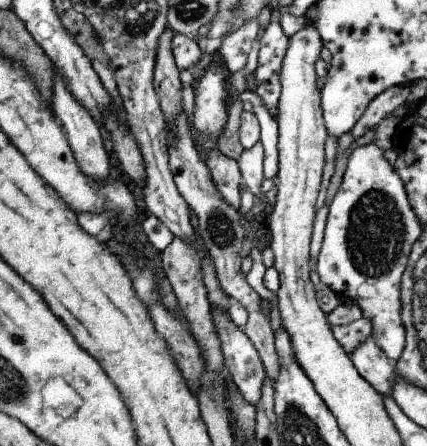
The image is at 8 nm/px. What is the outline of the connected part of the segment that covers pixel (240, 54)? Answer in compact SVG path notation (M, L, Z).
M243 25L237 32L229 35L223 42L221 54L226 58L228 68L234 73L246 71L249 56L255 48L256 25Z

